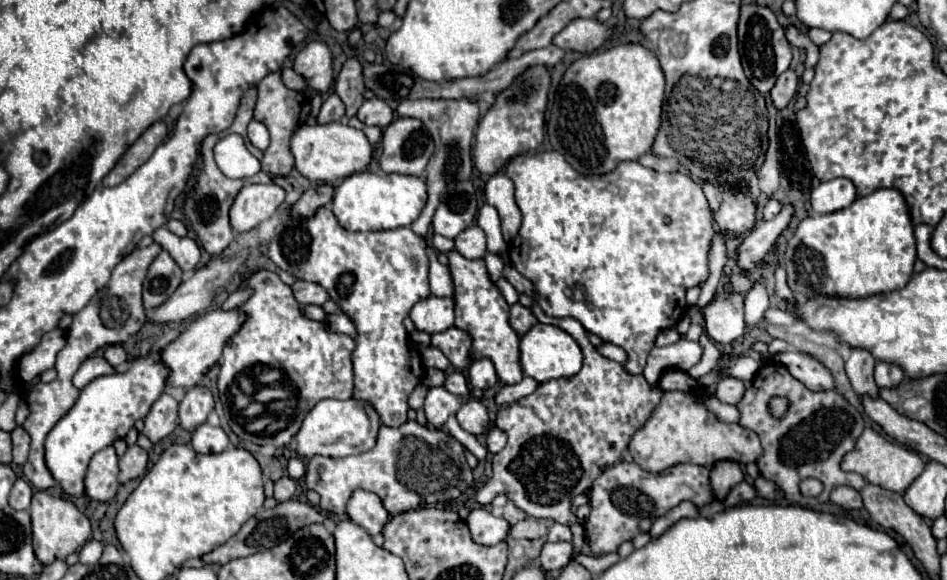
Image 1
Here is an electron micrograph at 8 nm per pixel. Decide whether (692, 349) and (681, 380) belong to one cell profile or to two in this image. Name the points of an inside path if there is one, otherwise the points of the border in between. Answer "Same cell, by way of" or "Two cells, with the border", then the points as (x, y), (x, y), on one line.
Two cells, with the border (659, 388), (660, 377), (666, 371), (668, 371), (668, 369), (679, 369), (680, 371), (688, 372)

